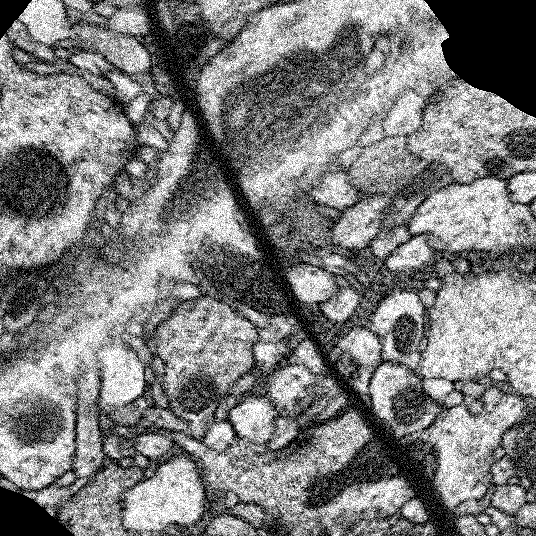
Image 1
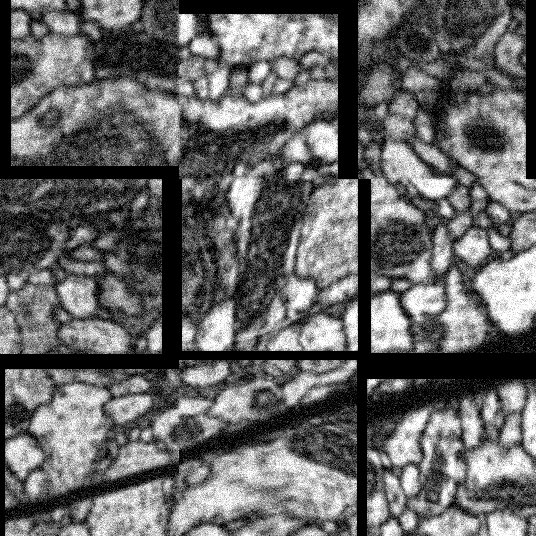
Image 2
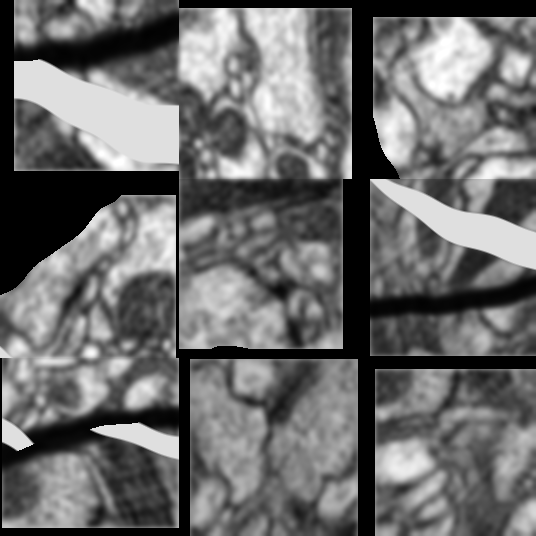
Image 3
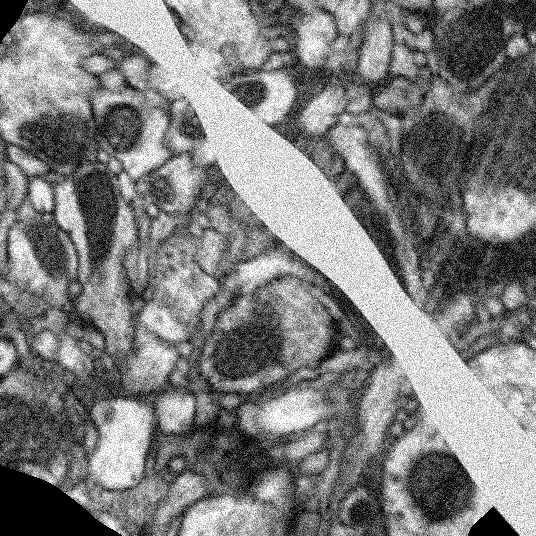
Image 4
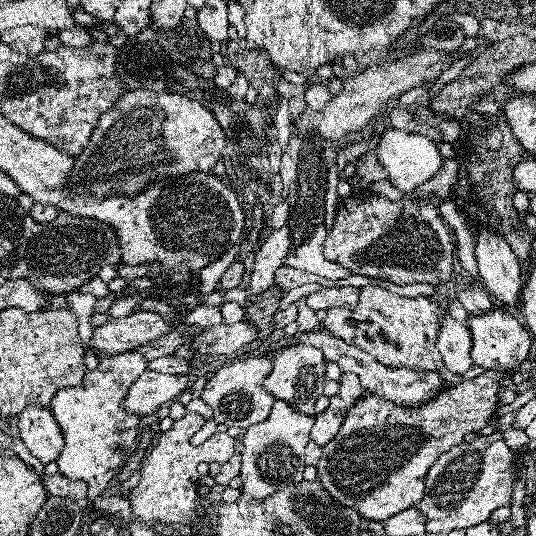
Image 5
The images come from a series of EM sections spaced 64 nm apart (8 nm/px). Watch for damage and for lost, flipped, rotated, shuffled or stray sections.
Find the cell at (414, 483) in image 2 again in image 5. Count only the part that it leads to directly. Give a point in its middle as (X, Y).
(407, 525)

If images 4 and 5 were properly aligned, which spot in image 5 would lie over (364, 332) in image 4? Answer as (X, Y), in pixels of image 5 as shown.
(321, 183)

